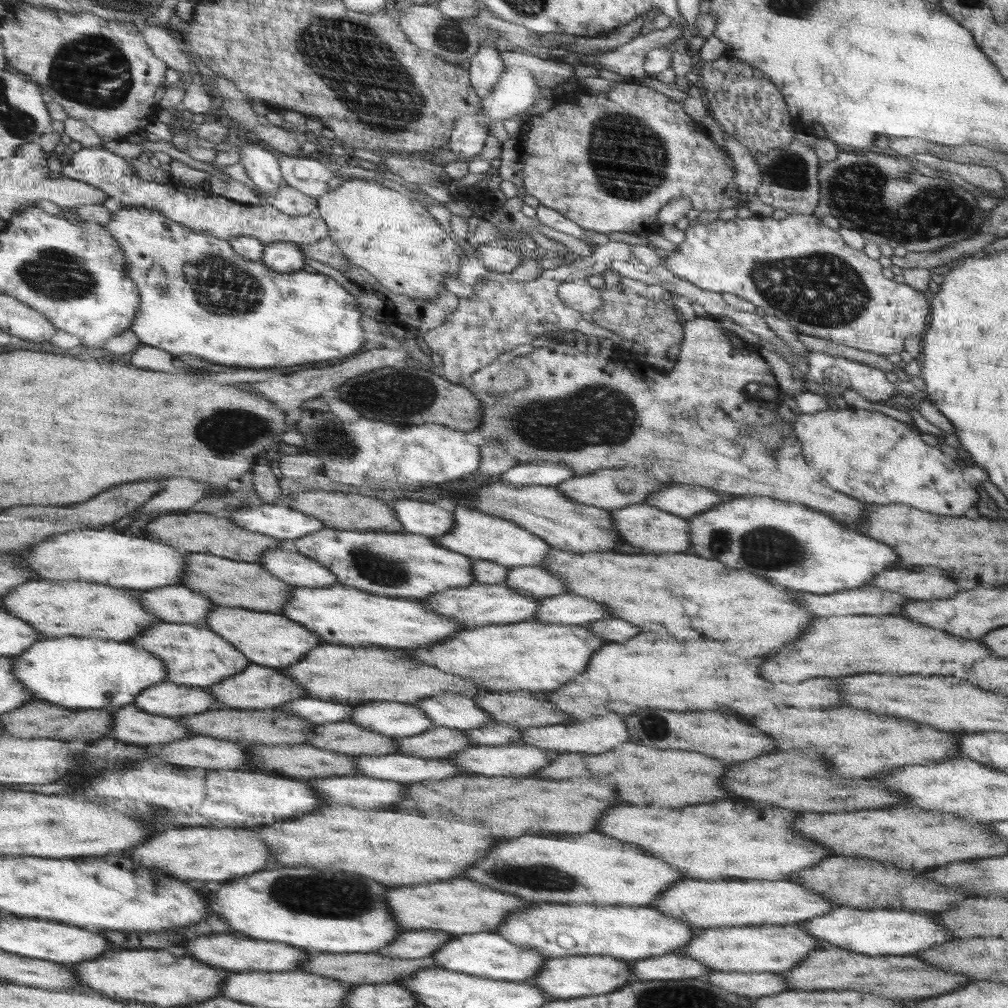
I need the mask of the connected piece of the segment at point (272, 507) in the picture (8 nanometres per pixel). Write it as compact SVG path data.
M260 504L256 508L232 506L232 520L237 526L250 531L266 533L278 539L298 539L325 529L325 522L291 509L284 504Z

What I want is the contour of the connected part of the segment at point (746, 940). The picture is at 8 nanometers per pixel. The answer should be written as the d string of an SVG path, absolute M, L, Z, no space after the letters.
M748 925L737 927L703 928L696 927L694 940L686 947L677 949L679 954L688 955L716 971L741 973L769 972L782 973L802 964L810 952L820 951L825 946L811 936L802 925Z

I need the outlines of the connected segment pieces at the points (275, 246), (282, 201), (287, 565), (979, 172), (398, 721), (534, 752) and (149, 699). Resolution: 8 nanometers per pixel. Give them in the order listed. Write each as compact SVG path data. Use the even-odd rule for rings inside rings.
M280 241L265 245L263 262L280 273L302 271L305 266L305 254L298 243Z
M284 184L279 190L272 194L270 204L276 210L297 217L316 213L318 200L306 195L300 189Z
M282 547L266 550L258 564L266 567L278 579L298 587L329 588L340 584L336 573L330 572L320 561Z
M930 152L918 154L916 156L920 162L938 168L942 172L952 172L960 175L960 178L966 180L975 187L986 188L987 190L998 190L1006 187L1006 182L1002 178L1002 174L990 166L982 166L974 163L962 163L958 161L949 161L942 157L938 157Z
M396 701L355 704L348 718L352 718L352 723L362 724L388 736L410 737L434 726L432 719L416 705Z
M526 743L509 744L500 746L484 746L478 745L444 756L444 759L450 759L456 764L462 764L464 768L470 768L472 775L484 776L507 776L507 777L528 777L534 774L536 770L542 770L544 766L548 766L560 752L552 752L552 750L542 750L536 748L536 745Z
M168 680L142 692L136 702L146 712L177 718L222 709L214 693L206 688L182 686Z

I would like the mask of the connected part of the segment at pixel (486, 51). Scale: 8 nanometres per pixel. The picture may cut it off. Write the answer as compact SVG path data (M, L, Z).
M482 44L478 48L475 56L470 61L470 80L473 81L474 92L478 95L486 96L498 81L498 77L504 70L504 61L502 61L501 50L496 44Z

